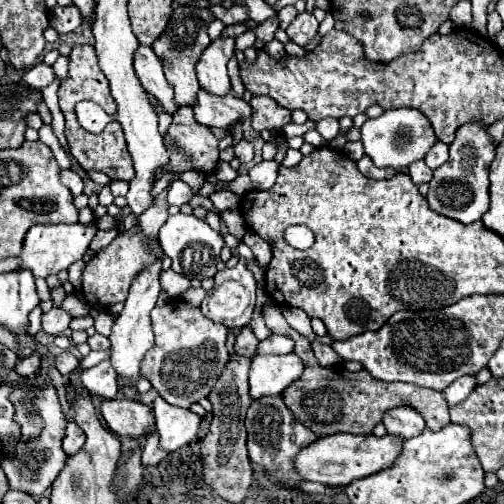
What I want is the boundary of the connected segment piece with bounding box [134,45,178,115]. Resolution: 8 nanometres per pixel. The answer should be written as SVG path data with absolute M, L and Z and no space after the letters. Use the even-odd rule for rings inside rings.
M140 45L134 55L134 69L138 73L138 79L144 87L144 91L148 91L158 101L158 105L164 113L174 115L178 105L174 101L174 89L172 89L172 85L168 85L168 81L164 77L160 57L150 47Z

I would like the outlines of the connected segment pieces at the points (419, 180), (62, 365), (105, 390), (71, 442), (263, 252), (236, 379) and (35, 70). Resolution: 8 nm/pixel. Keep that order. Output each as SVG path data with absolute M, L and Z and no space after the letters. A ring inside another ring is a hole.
M416 161L408 167L408 175L414 181L414 185L422 185L432 179L432 169L424 161Z
M62 351L62 353L56 357L56 369L58 369L62 375L72 373L76 367L78 367L78 359L76 359L70 351Z
M106 359L106 361L90 367L90 369L84 369L82 371L82 383L90 393L94 393L98 397L104 397L104 399L118 397L116 371L112 369L110 359Z
M70 421L70 423L66 425L66 435L64 435L64 439L62 439L64 453L66 453L66 455L72 455L72 453L80 451L82 445L84 445L84 433L82 433L82 429L80 429L74 421Z
M252 231L246 233L244 241L246 241L246 245L252 249L252 253L254 253L256 261L260 263L260 267L266 269L268 263L270 263L270 257L272 257L272 249L270 249L270 245L268 245L264 239L260 239L260 235L256 235L256 233L252 233Z
M232 357L226 365L224 373L220 375L216 387L210 393L212 413L214 419L210 423L210 433L200 443L200 465L202 465L202 479L204 483L214 489L222 499L230 503L242 503L246 499L248 487L252 483L252 465L248 461L246 451L246 427L244 417L246 409L252 403L248 393L248 367L250 361L244 357Z
M36 63L34 67L30 67L26 73L24 73L24 81L34 87L34 89L44 89L46 85L50 85L52 81L56 79L54 75L54 69L46 63Z

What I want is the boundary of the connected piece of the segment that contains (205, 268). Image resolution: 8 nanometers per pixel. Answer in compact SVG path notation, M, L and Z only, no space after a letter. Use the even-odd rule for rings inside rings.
M170 215L168 221L160 227L160 245L164 253L172 259L172 269L180 275L186 275L188 279L198 277L200 281L206 277L216 275L216 265L220 261L220 249L224 247L222 235L218 235L206 221L194 217L194 215Z

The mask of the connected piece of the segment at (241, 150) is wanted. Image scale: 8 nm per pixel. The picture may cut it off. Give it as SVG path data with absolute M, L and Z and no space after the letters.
M240 141L240 143L234 147L234 155L240 159L240 163L250 163L252 157L254 157L254 147L252 147L252 143Z

